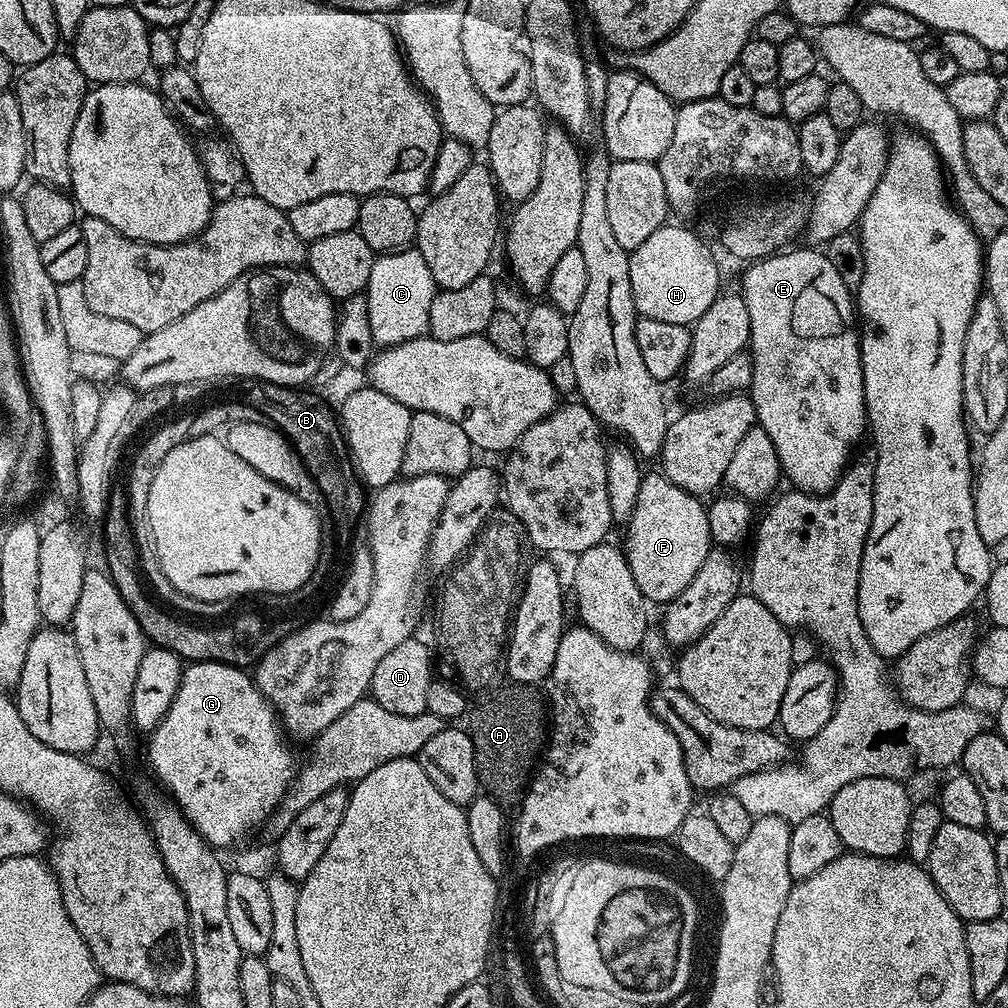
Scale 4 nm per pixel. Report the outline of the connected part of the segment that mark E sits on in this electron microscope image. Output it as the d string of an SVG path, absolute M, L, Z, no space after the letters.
M799 246L793 252L791 250L781 251L749 263L744 272L744 289L742 295L746 302L746 310L750 310L750 351L752 354L752 365L754 374L752 375L752 387L750 395L752 405L756 411L757 425L770 434L770 442L778 450L778 462L781 473L789 480L793 489L810 492L813 494L823 494L840 481L840 476L844 469L848 467L853 459L852 447L860 440L860 435L865 435L868 428L868 411L864 401L864 375L862 374L862 362L860 361L860 334L858 331L858 312L854 307L854 292L844 281L842 273L836 269L836 264L828 256L823 256L823 251L812 246Z

